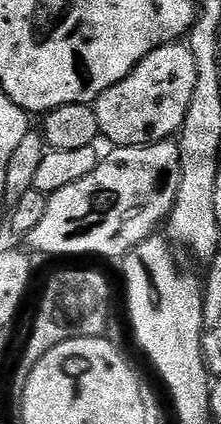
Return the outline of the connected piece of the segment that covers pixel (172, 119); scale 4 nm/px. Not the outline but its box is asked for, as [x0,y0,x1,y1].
[93,41,197,147]

